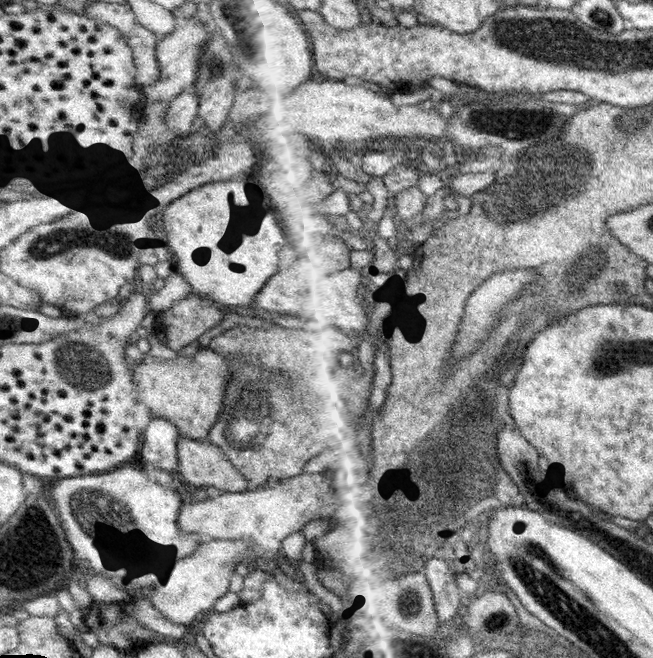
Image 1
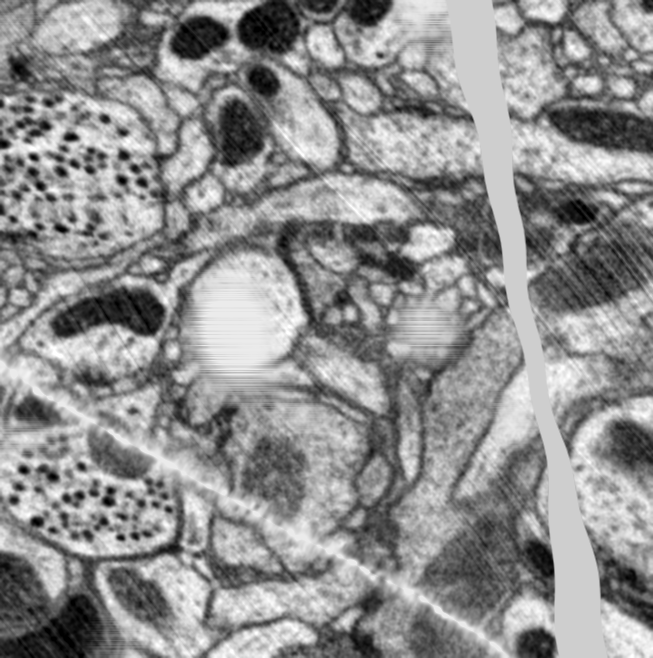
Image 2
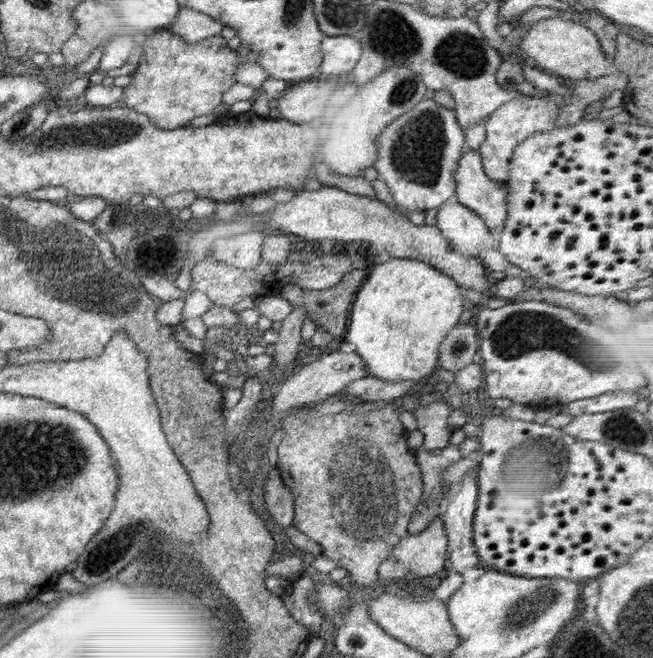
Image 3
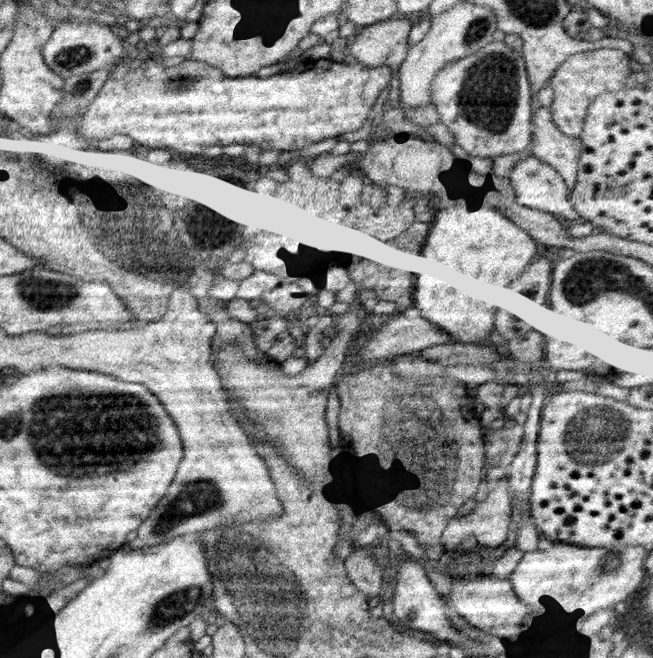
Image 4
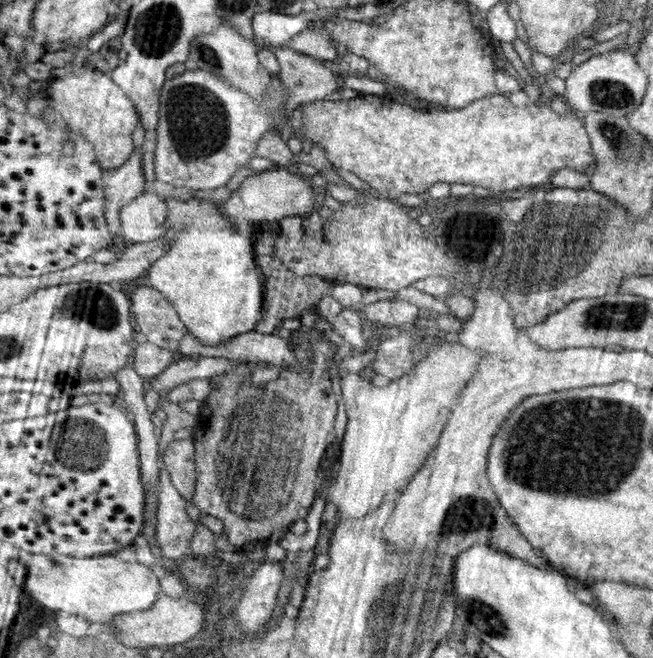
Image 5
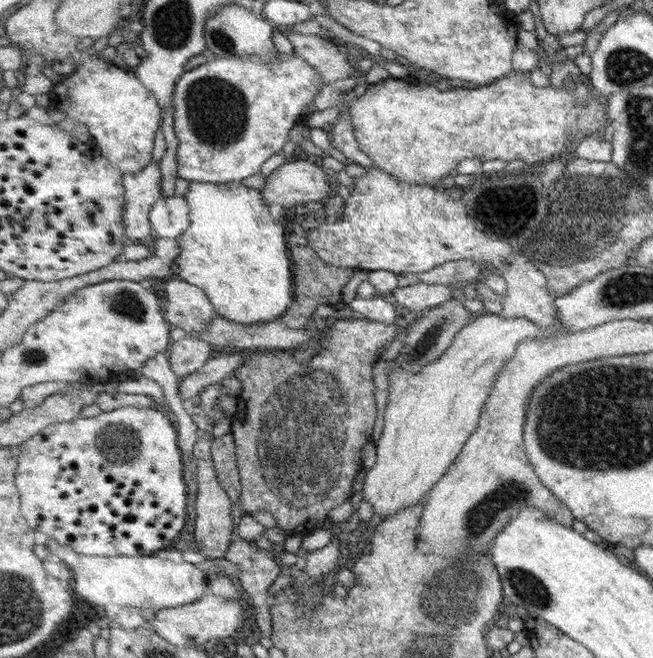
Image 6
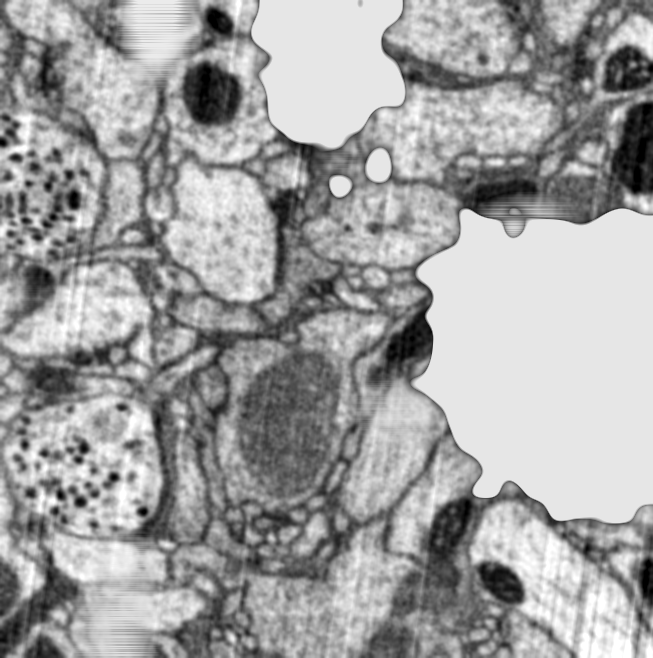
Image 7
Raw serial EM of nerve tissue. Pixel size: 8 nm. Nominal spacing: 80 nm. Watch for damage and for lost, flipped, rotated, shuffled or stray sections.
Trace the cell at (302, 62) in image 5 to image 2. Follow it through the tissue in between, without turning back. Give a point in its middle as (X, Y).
(364, 96)

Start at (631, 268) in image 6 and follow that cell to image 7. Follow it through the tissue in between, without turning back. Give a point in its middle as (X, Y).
(411, 420)

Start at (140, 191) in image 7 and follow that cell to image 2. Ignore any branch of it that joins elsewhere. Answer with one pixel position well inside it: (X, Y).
(197, 150)

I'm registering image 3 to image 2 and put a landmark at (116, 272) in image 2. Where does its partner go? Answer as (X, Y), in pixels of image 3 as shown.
(547, 301)

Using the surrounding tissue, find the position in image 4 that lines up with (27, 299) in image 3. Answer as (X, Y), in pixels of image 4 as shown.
(90, 264)

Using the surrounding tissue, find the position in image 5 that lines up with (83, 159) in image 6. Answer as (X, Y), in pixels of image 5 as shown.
(59, 158)

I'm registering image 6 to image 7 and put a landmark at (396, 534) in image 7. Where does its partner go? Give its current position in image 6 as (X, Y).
(417, 539)

